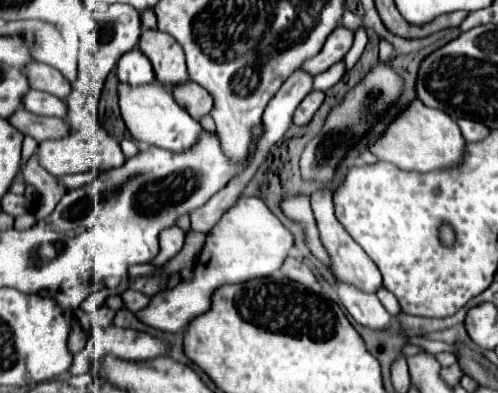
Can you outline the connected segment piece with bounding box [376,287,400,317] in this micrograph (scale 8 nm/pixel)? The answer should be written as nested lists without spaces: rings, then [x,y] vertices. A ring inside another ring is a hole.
[[[380,287],[380,289],[376,291],[376,297],[378,297],[380,303],[382,303],[390,313],[392,313],[392,317],[400,313],[400,305],[396,303],[396,297],[394,297],[386,287]]]

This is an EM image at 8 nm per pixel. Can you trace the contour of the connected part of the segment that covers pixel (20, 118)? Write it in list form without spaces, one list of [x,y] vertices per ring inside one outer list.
[[[16,109],[8,121],[22,131],[24,135],[34,137],[38,143],[42,139],[58,139],[60,135],[64,135],[64,131],[68,131],[68,127],[64,127],[64,119],[60,117],[40,117],[34,113],[28,113],[24,109]]]

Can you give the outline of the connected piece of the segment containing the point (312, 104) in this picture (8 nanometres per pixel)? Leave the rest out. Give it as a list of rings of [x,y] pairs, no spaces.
[[[310,91],[304,101],[296,107],[296,113],[294,113],[294,123],[296,125],[306,125],[310,123],[310,119],[314,117],[314,113],[318,111],[318,107],[322,105],[324,101],[324,92],[322,91]]]

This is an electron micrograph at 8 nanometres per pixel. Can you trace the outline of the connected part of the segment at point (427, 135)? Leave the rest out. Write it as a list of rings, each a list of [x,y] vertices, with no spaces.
[[[414,99],[404,111],[398,113],[398,117],[386,127],[382,137],[372,141],[368,145],[368,151],[374,153],[380,161],[388,161],[400,169],[406,171],[420,171],[428,173],[434,169],[454,167],[464,155],[464,137],[460,133],[460,127],[456,121],[438,109],[426,107],[418,99]]]

